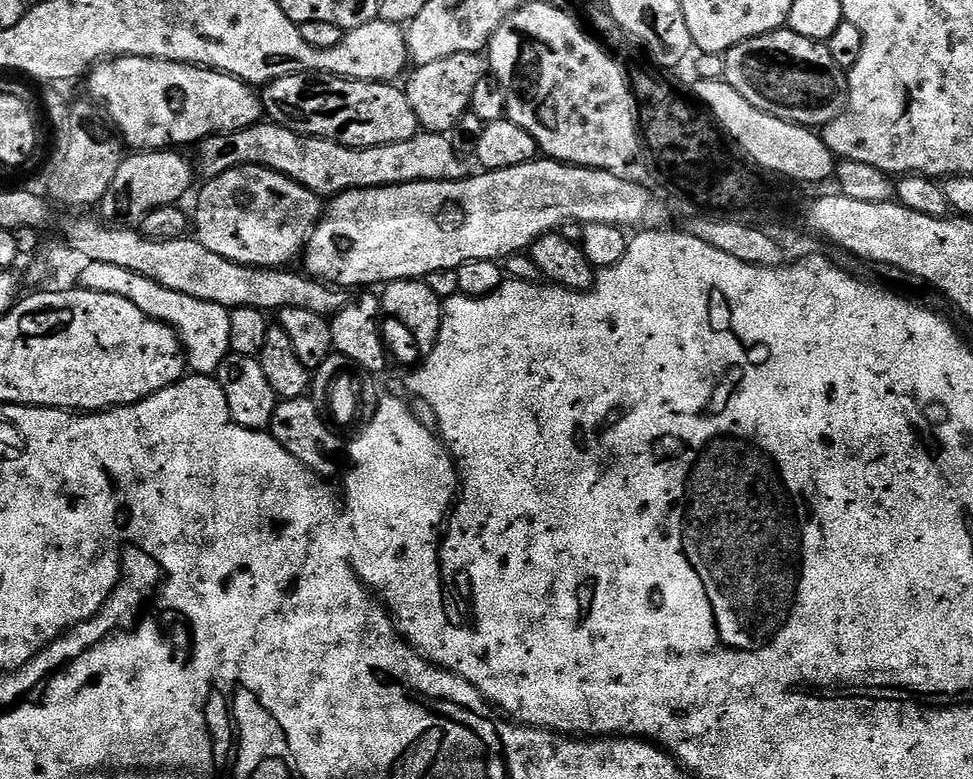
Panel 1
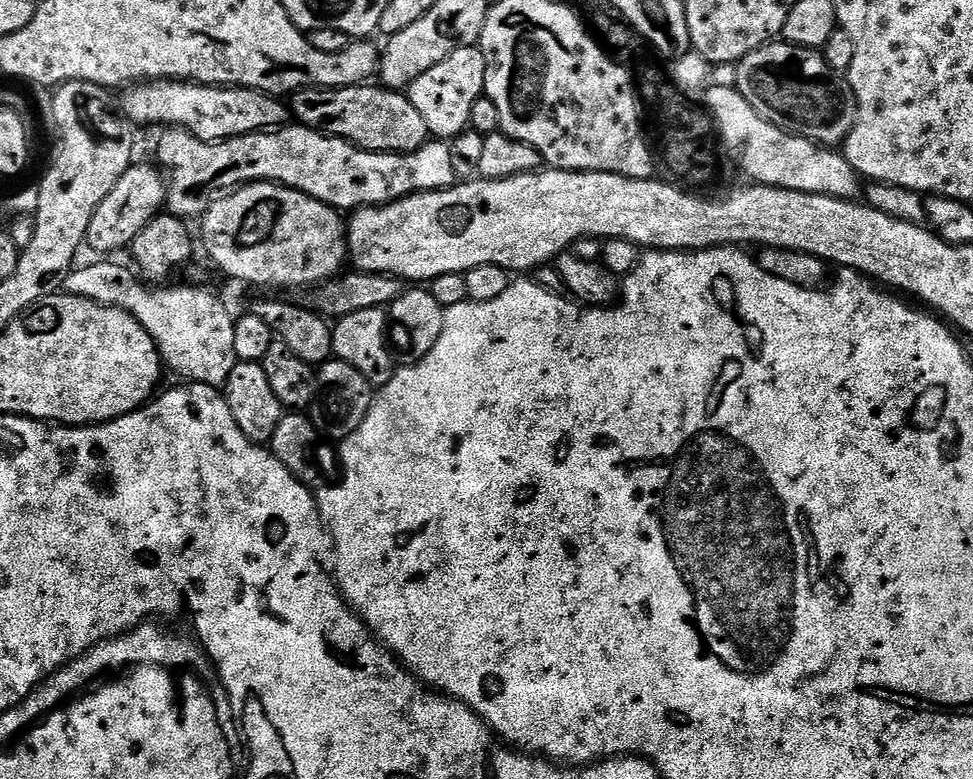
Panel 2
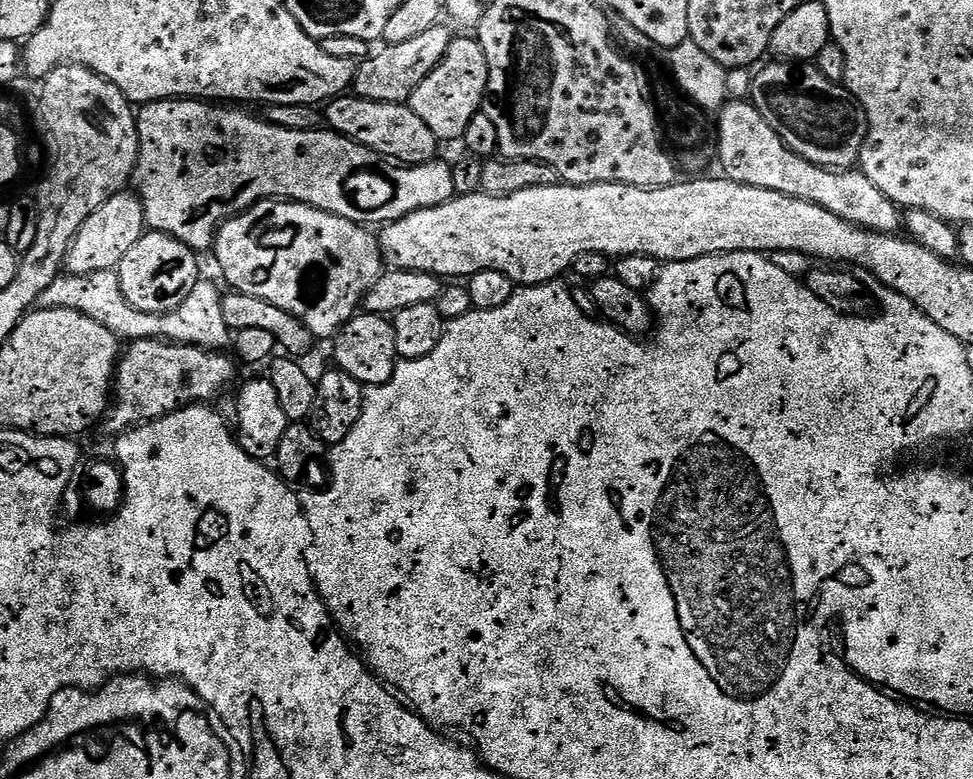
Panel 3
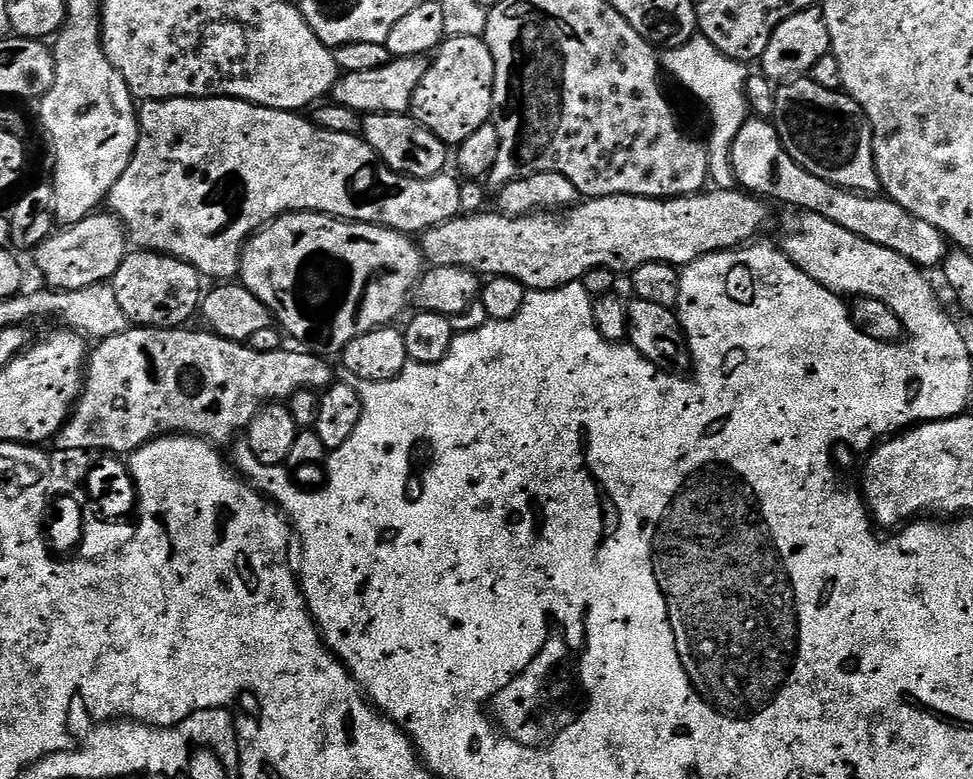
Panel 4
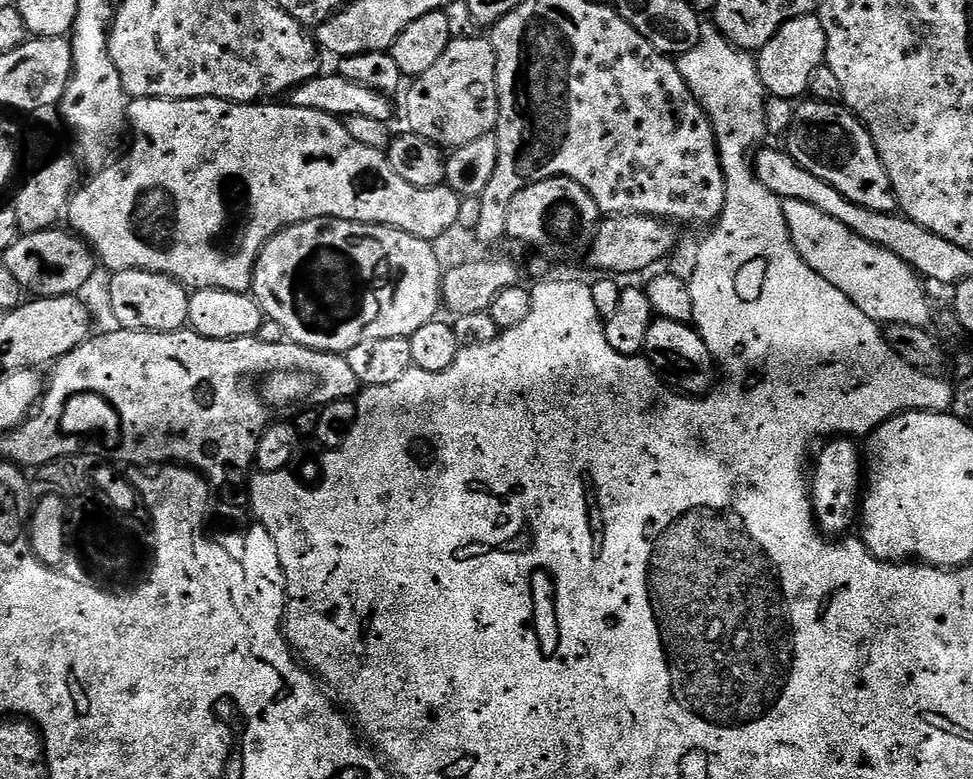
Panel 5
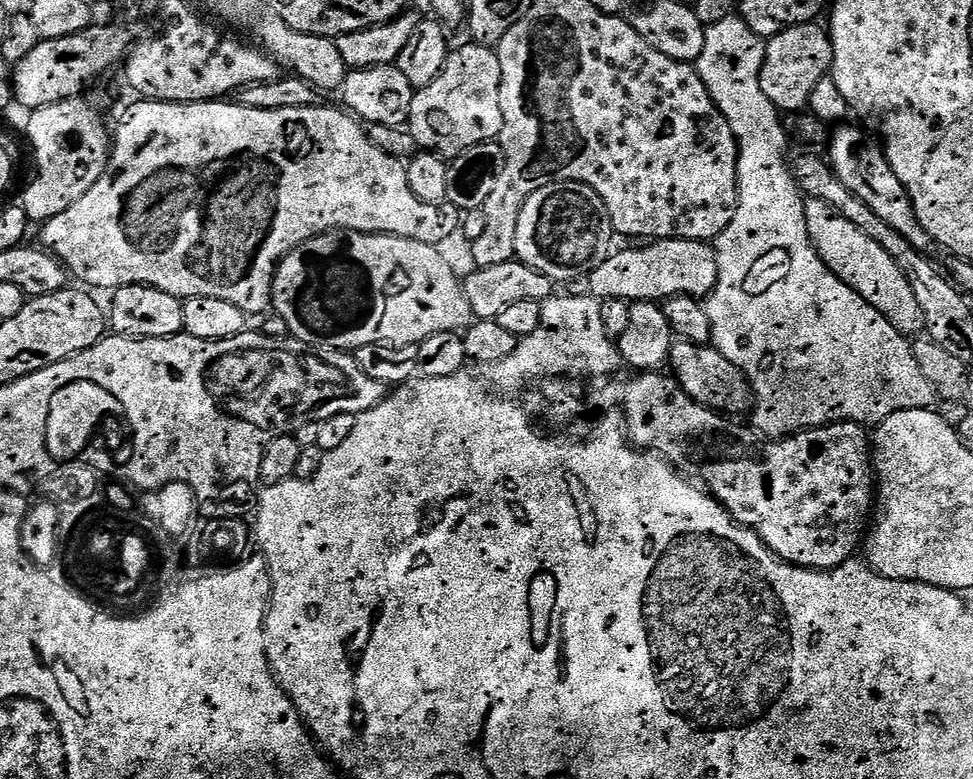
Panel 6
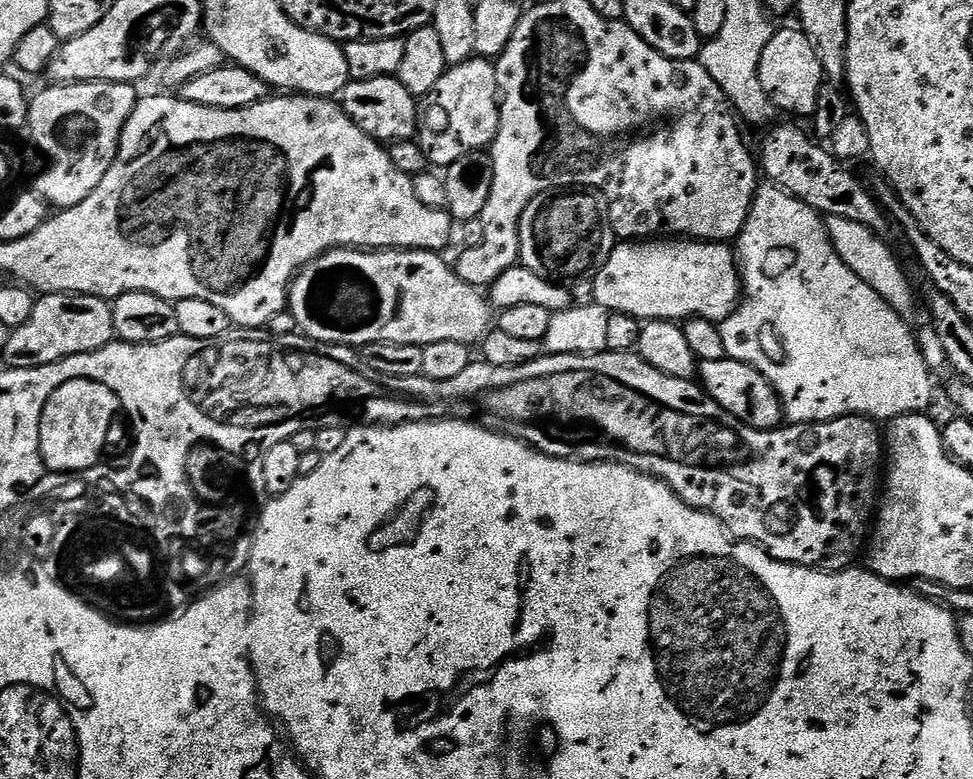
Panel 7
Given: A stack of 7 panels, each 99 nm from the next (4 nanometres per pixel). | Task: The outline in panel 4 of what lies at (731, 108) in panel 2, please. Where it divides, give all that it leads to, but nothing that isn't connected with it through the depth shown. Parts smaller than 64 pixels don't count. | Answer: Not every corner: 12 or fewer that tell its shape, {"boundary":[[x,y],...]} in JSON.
{"boundary":[[775,123],[732,143],[741,189],[822,215],[921,270],[950,244],[883,194],[839,188],[790,158]]}

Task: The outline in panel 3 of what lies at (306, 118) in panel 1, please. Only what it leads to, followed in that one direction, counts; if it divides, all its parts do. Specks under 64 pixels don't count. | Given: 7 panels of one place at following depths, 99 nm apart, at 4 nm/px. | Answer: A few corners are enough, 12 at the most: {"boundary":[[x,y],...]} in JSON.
{"boundary":[[327,101],[326,124],[398,164],[438,156],[407,103]]}

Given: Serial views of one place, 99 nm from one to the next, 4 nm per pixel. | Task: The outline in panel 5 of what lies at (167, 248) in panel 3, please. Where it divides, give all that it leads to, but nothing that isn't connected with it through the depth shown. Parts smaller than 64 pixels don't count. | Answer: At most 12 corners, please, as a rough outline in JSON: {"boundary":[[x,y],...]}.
{"boundary":[[111,273],[119,327],[179,332],[190,292],[173,276]]}

